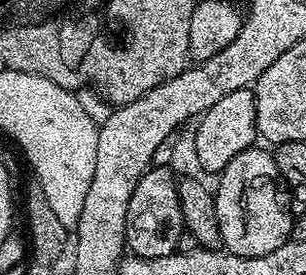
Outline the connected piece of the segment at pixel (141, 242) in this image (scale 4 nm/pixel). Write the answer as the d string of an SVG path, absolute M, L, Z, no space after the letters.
M151 166L144 177L136 181L136 189L132 189L132 201L128 201L126 245L129 254L139 259L168 257L178 251L182 234L184 228L175 172L169 166Z

